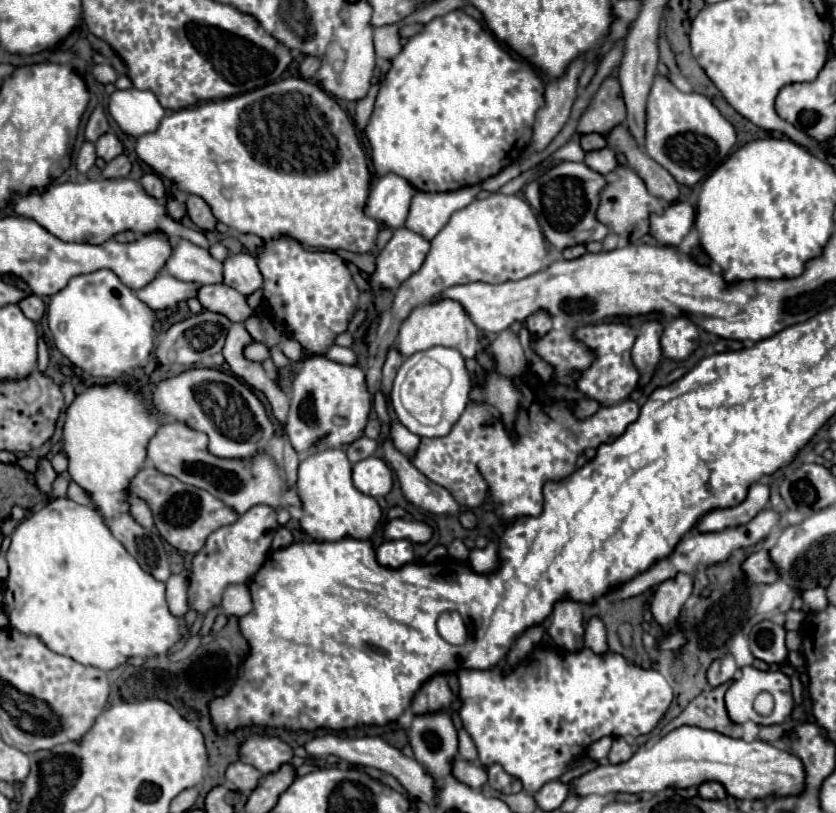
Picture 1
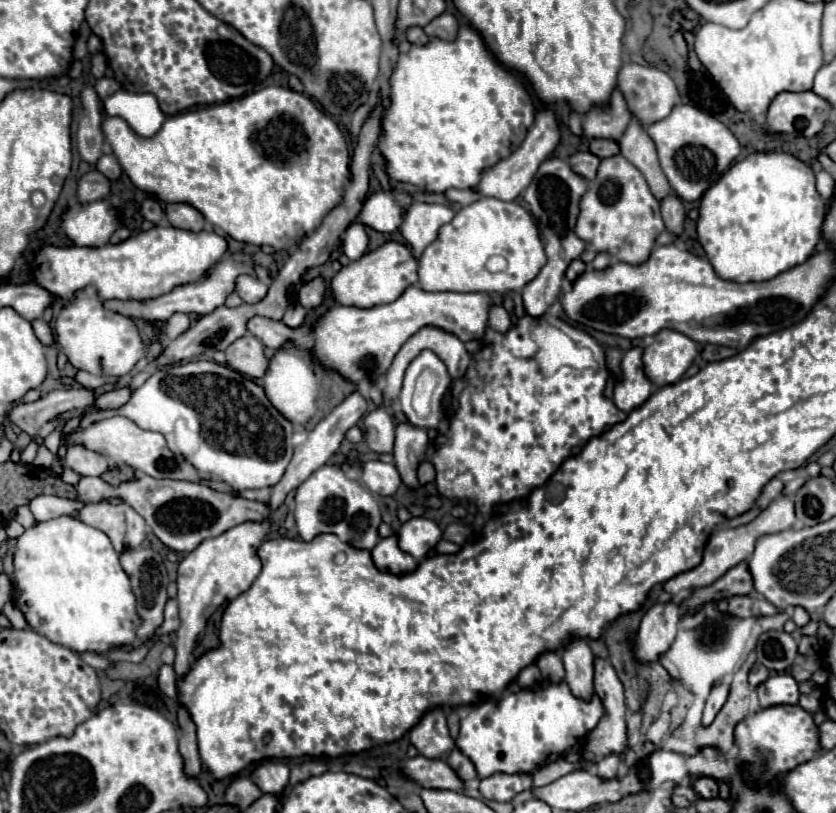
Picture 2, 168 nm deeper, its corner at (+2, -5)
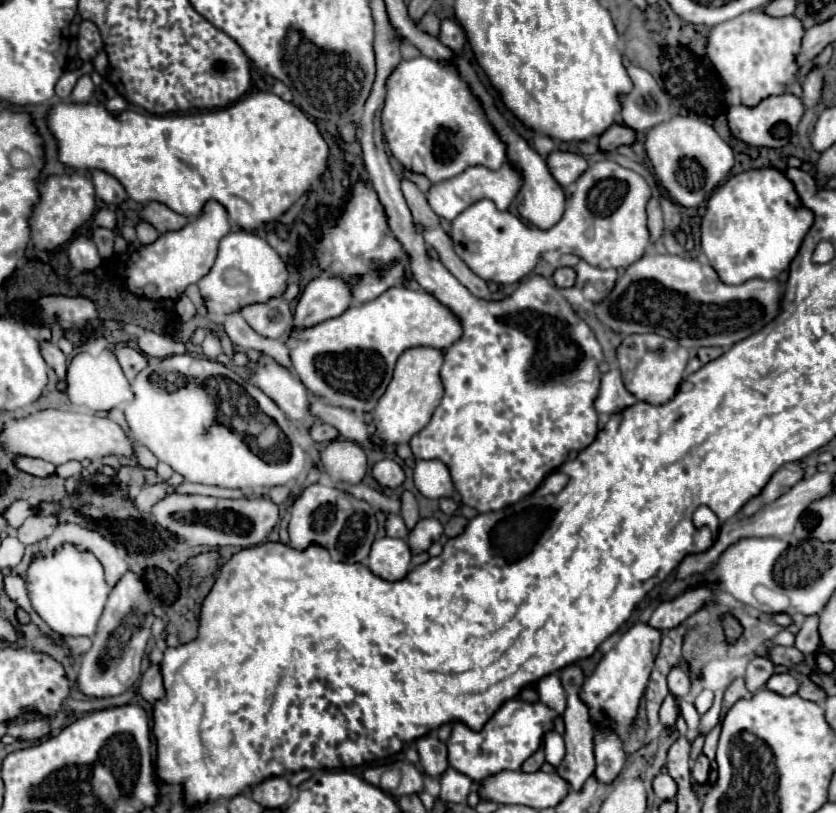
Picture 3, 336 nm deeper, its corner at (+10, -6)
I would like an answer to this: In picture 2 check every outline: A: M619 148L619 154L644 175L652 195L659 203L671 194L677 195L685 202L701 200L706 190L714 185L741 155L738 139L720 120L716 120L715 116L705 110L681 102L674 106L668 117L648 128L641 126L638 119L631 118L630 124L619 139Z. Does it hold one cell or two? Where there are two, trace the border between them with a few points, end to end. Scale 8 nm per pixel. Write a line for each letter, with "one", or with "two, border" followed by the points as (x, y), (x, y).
A: two, border (645, 128), (654, 145), (659, 166), (667, 179), (672, 193)

